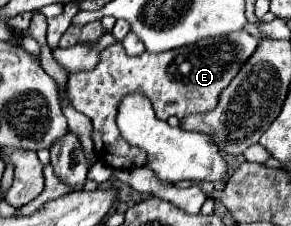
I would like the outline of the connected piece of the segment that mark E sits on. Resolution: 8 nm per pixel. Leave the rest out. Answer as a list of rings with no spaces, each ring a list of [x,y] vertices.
[[[239,30],[231,32],[229,36],[205,38],[197,44],[161,54],[145,50],[141,56],[127,56],[121,42],[101,50],[99,62],[91,72],[81,72],[81,78],[69,78],[67,82],[73,108],[93,122],[93,144],[97,160],[117,170],[141,168],[147,162],[147,152],[131,146],[121,136],[121,132],[117,132],[117,106],[127,94],[139,92],[147,96],[159,120],[167,120],[169,116],[183,120],[189,114],[211,112],[219,104],[221,92],[231,84],[239,68],[253,56],[257,46],[259,40],[255,36]]]

